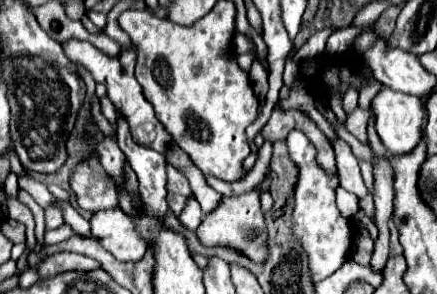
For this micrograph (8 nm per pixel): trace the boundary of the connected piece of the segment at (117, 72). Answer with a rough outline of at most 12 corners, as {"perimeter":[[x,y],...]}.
{"perimeter":[[61,42],[127,118],[135,142],[165,154],[173,138],[136,80],[137,55]]}

